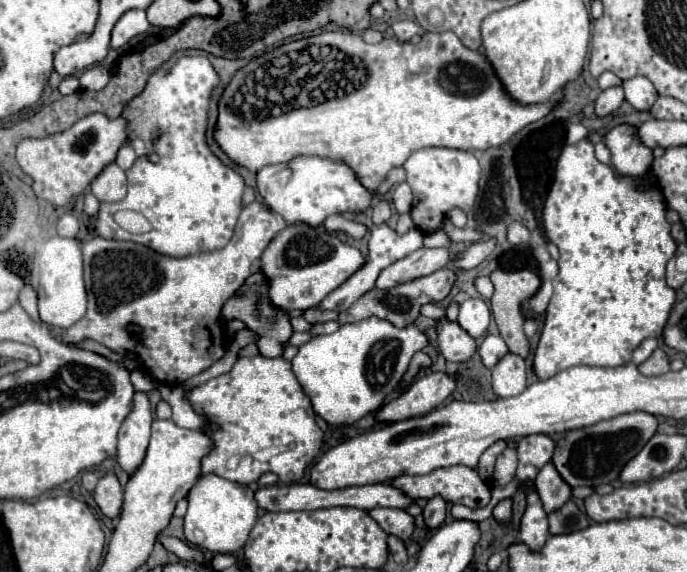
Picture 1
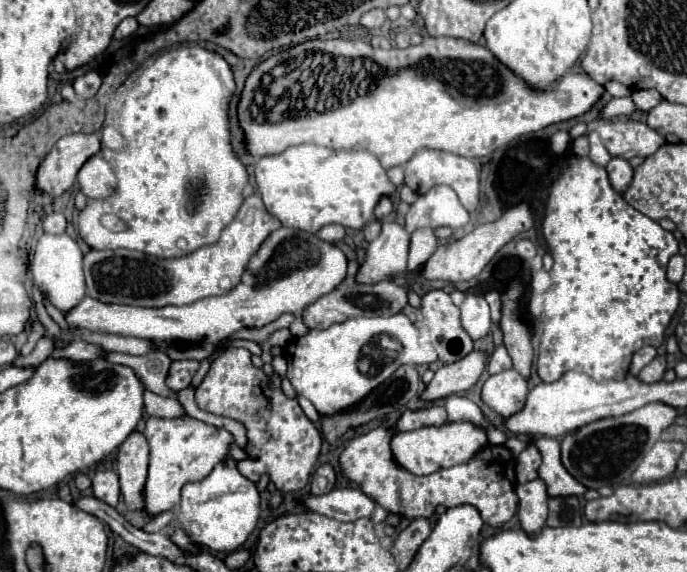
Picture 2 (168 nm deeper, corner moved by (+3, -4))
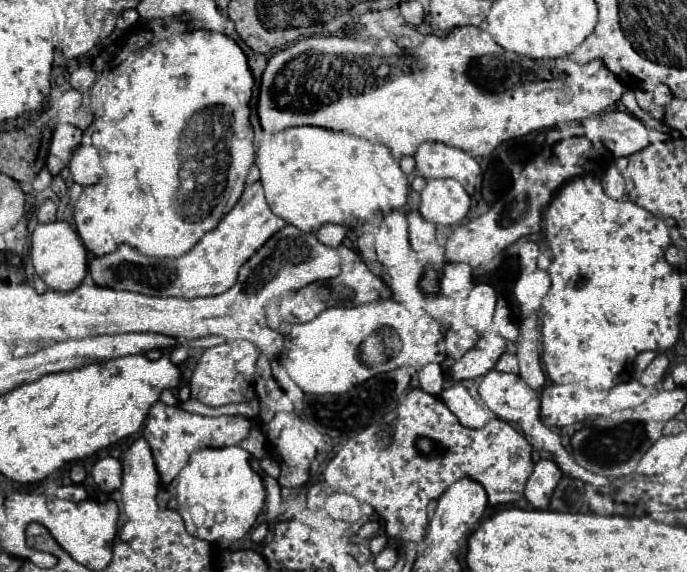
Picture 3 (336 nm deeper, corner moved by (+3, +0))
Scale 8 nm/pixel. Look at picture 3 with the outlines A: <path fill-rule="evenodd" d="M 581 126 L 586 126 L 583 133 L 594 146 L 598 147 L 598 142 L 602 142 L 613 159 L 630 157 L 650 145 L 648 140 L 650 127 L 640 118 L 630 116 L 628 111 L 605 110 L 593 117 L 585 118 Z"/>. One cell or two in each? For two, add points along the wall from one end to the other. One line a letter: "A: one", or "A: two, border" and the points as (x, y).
A: one

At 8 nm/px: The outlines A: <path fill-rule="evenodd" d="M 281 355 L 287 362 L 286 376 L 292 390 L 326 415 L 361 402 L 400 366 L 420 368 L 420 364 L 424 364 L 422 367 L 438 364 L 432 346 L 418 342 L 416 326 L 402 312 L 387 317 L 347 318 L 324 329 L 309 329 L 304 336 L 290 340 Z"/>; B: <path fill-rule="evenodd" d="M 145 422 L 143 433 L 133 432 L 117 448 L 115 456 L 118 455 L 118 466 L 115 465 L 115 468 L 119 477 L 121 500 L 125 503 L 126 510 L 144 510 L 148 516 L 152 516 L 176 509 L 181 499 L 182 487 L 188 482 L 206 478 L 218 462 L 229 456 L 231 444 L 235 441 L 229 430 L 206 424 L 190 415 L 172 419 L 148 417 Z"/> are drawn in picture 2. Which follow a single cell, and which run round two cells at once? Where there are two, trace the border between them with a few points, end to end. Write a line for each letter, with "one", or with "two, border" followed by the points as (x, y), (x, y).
A: one
B: two, border (143, 432), (143, 436), (148, 444), (148, 466), (142, 490), (145, 510)

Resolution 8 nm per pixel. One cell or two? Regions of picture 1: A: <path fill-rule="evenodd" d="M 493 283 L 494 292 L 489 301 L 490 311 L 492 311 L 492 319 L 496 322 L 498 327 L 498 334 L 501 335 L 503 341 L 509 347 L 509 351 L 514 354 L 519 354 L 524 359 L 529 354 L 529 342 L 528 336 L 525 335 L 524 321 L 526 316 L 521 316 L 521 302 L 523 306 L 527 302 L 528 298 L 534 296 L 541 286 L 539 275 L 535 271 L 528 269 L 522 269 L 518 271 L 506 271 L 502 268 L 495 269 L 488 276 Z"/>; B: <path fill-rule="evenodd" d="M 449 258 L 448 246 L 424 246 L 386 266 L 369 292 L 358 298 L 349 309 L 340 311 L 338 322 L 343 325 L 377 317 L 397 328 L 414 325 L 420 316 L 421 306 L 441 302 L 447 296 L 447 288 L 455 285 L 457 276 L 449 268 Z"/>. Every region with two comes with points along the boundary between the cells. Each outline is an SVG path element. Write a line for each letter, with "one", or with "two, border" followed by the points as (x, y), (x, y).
A: one
B: two, border (448, 267), (441, 267), (426, 275), (404, 281), (386, 289), (373, 287)

